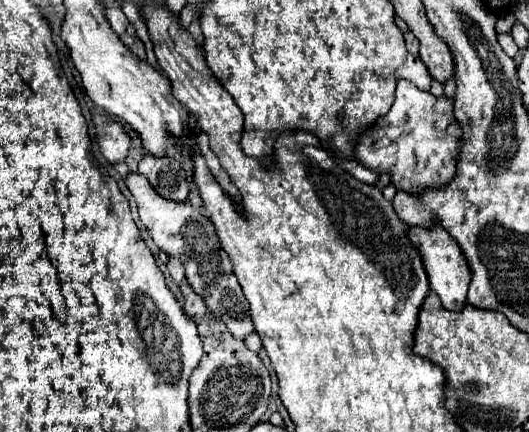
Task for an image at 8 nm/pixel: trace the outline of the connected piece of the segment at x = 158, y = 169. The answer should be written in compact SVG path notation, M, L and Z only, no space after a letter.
M144 155L144 159L138 165L138 171L148 177L154 191L162 195L164 199L178 201L178 203L186 201L190 187L188 187L186 173L180 161L168 159L168 157L152 159L150 155Z

